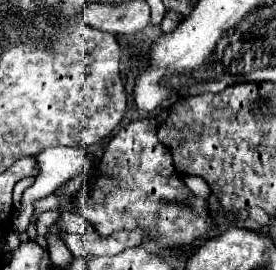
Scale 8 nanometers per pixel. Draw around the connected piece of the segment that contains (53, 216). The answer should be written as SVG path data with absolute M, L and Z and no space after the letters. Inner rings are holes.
M49 210L49 212L43 212L43 214L39 214L39 220L37 220L37 234L39 236L45 236L47 234L47 228L51 226L51 224L55 224L59 220L59 212L55 210Z

